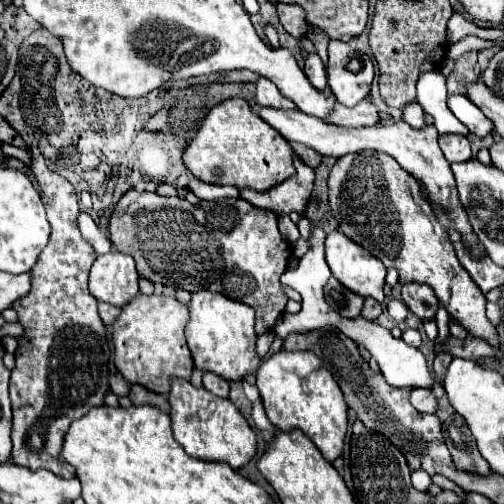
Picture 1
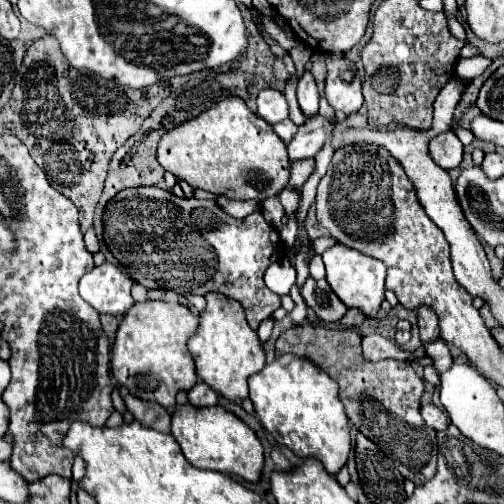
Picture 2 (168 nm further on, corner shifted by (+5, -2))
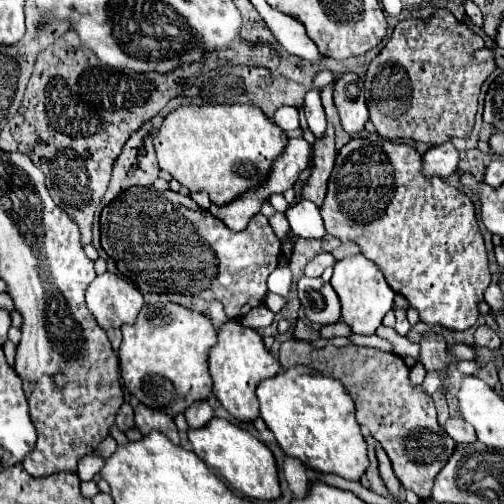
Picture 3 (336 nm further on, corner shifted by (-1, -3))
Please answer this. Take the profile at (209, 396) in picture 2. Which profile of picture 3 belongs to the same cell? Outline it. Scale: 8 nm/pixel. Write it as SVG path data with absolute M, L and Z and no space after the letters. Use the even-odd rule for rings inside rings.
M196 400L184 414L190 428L200 428L210 422L210 418L214 416L214 408L210 406L208 400Z

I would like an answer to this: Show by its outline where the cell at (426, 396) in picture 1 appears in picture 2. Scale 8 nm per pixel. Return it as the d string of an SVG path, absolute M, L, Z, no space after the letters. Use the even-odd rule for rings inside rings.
M422 403L422 417L424 417L426 425L430 425L436 431L446 431L450 425L446 413L432 403Z

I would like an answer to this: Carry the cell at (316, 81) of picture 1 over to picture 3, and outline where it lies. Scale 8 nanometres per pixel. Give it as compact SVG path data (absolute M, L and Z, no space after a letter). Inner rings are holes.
M308 90L304 98L304 114L306 114L310 130L314 132L316 138L320 138L326 130L326 118L324 118L324 108L322 108L318 90Z

